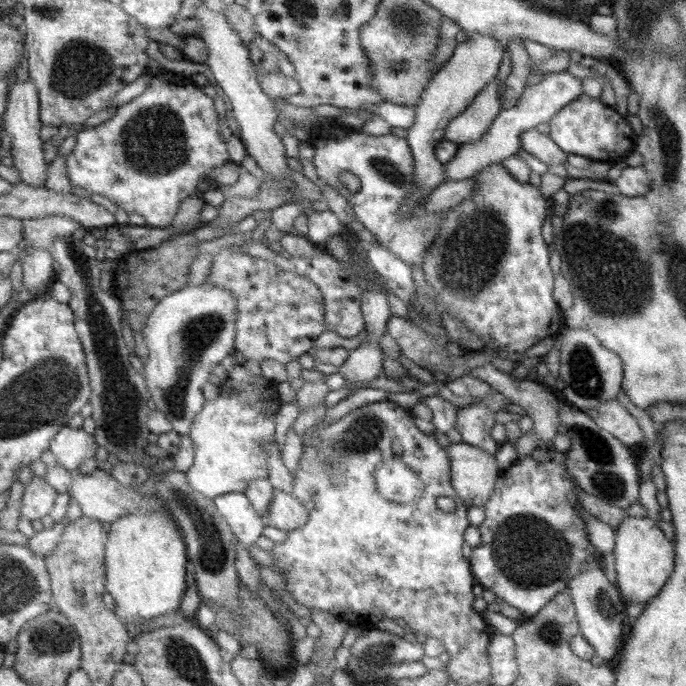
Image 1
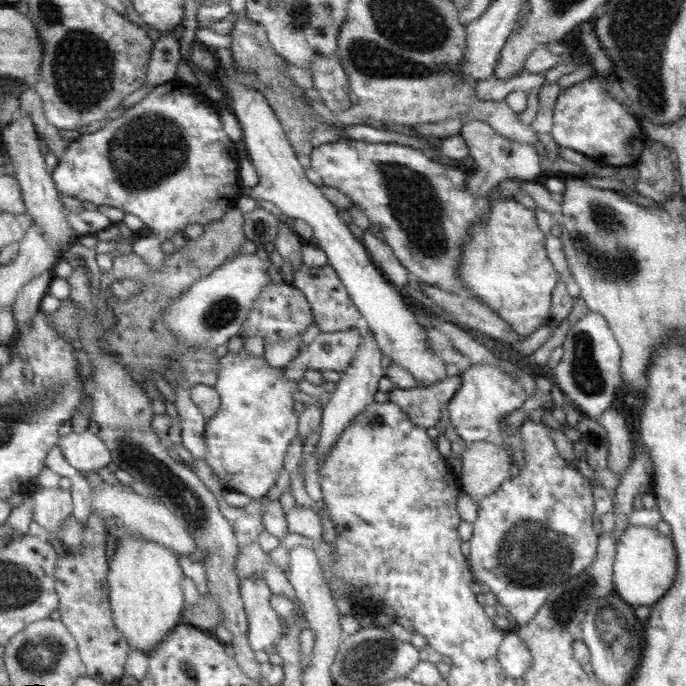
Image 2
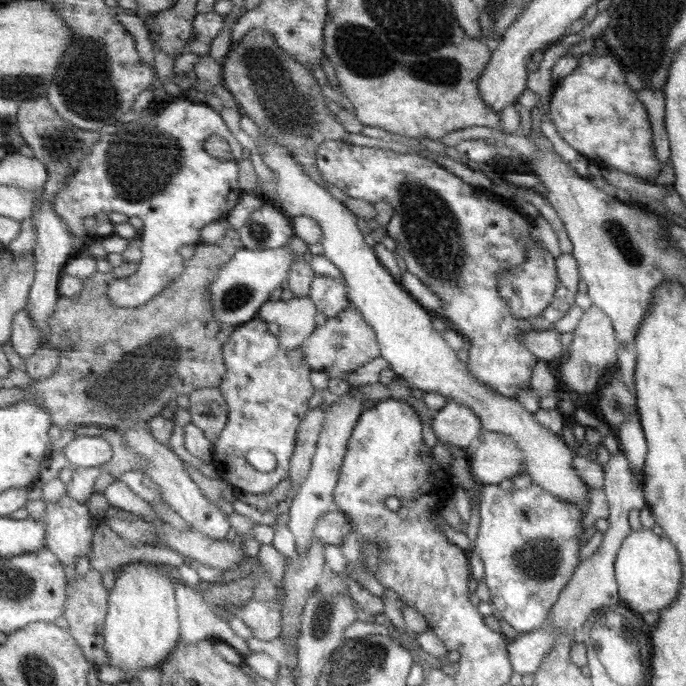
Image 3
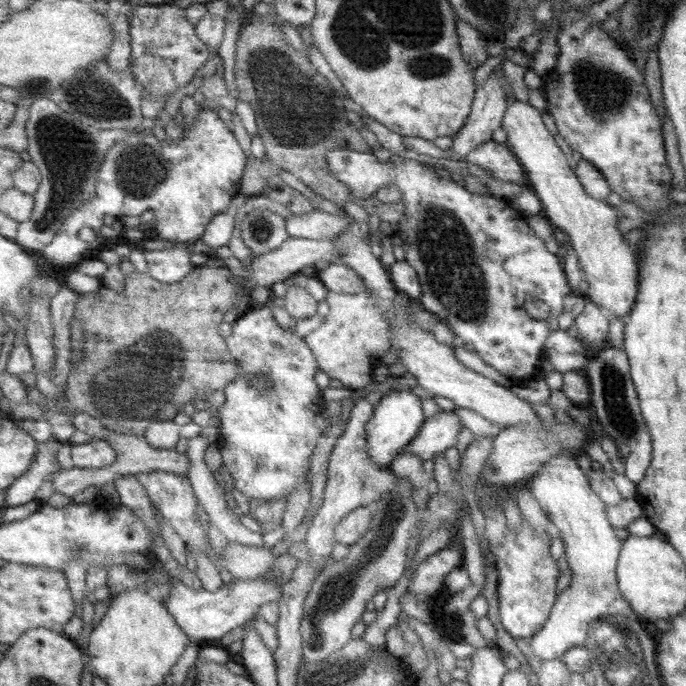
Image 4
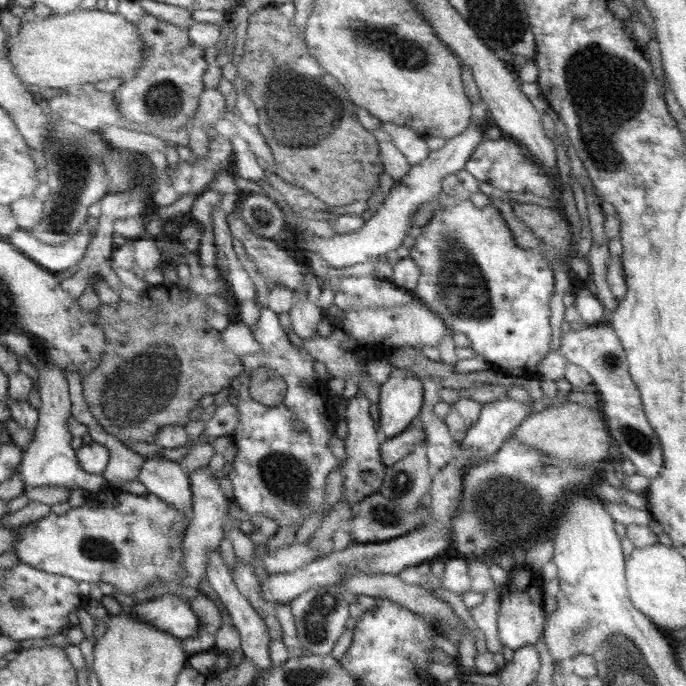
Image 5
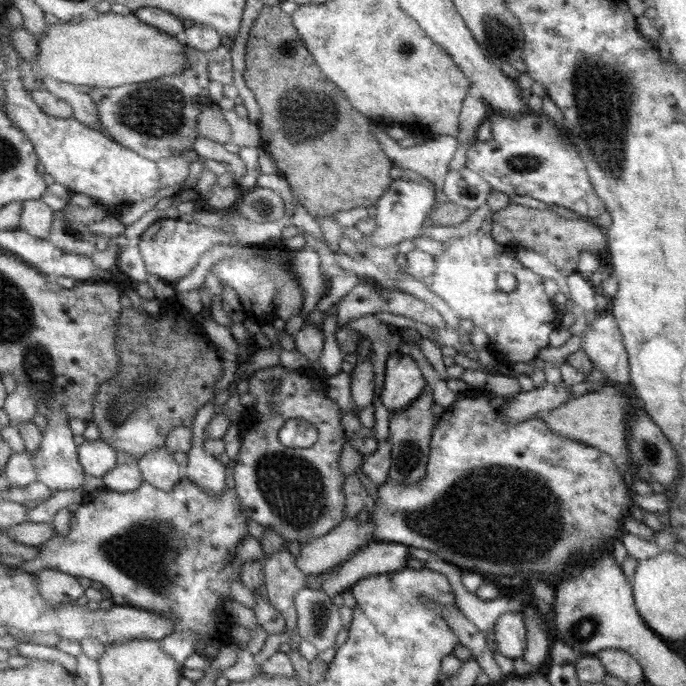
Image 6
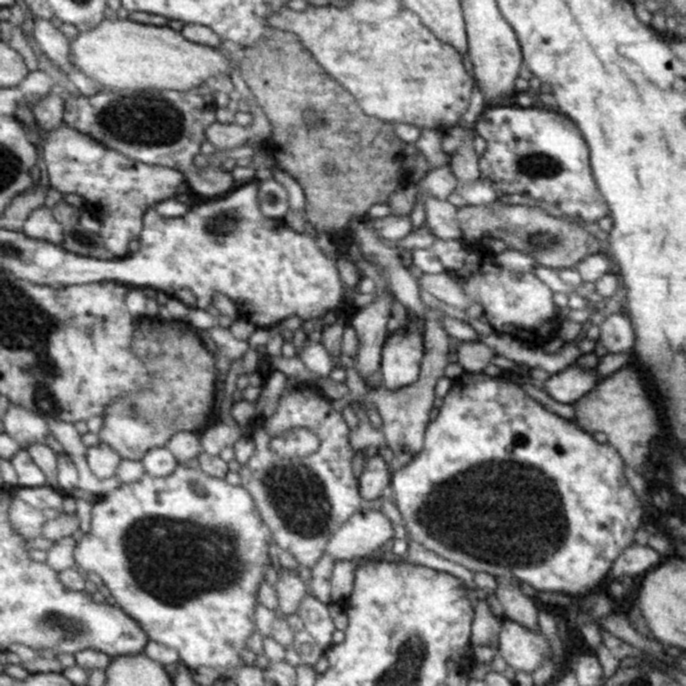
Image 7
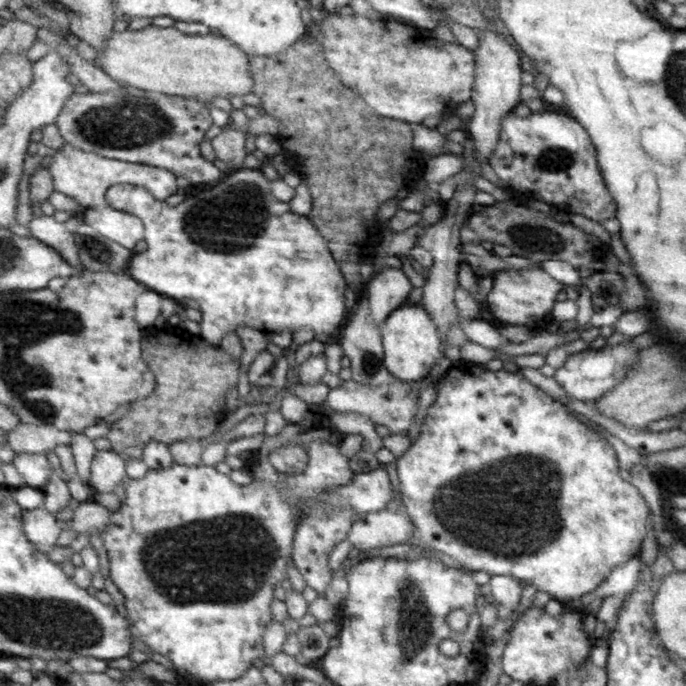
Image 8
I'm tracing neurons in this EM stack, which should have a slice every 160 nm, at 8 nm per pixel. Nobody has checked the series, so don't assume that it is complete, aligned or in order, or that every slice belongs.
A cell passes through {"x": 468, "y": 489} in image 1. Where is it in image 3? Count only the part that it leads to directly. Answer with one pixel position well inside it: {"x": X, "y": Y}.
{"x": 497, "y": 458}

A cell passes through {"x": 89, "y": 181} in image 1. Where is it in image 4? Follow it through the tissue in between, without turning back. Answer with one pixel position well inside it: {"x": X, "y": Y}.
{"x": 184, "y": 184}

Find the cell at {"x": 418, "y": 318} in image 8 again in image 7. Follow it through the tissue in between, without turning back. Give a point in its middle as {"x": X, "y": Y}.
{"x": 401, "y": 356}

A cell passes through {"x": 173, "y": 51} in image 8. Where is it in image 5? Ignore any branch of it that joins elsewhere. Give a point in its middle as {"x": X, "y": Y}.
{"x": 85, "y": 47}

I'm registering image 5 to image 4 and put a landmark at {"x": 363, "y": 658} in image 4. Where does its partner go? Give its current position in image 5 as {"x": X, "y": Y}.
{"x": 363, "y": 658}

